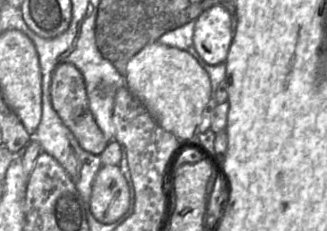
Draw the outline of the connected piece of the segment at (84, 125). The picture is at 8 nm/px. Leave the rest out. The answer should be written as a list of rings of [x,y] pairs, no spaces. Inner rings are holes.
[[[60,63],[54,69],[51,75],[50,95],[54,110],[73,133],[79,145],[87,152],[100,155],[109,141],[94,120],[89,108],[83,76],[73,64]]]

